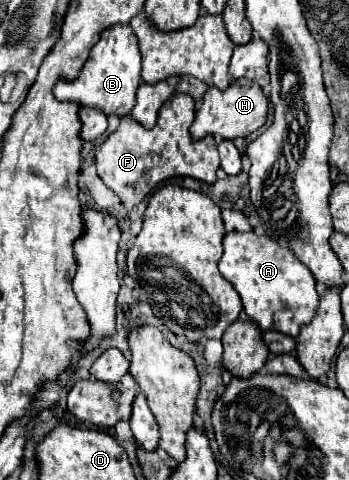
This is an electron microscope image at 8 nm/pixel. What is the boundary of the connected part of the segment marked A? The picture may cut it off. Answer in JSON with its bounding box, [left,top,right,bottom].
[218,231,318,337]

